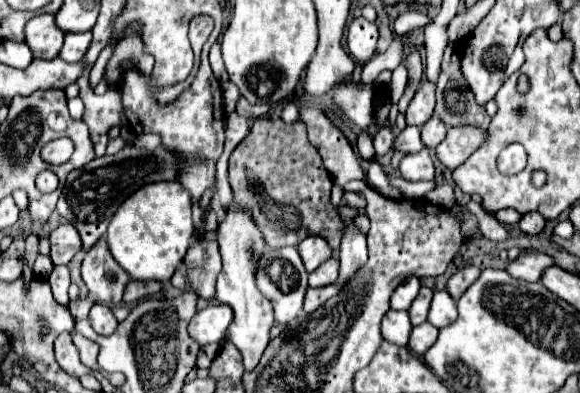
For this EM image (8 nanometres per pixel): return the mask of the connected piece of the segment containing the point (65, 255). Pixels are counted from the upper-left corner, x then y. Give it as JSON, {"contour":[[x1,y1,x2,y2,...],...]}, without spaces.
{"contour":[[66,223,54,229,50,235,50,261,52,265,66,265,78,251,80,251,80,235,76,235,76,229]]}

